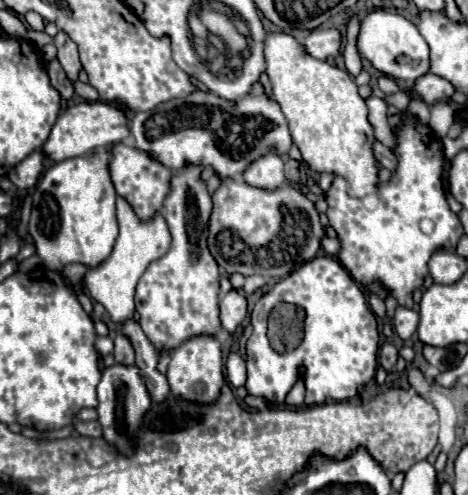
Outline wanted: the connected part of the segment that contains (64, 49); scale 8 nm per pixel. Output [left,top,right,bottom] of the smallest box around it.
[54,31,82,83]

